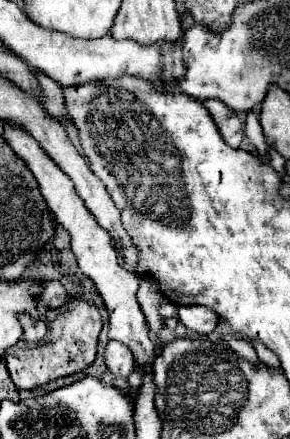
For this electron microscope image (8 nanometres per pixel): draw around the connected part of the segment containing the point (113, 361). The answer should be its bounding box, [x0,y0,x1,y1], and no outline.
[105,341,135,379]

